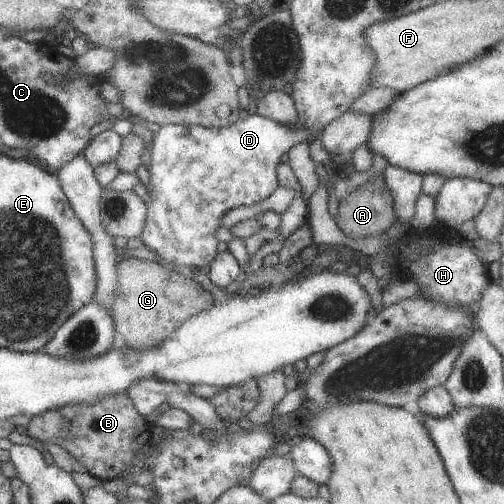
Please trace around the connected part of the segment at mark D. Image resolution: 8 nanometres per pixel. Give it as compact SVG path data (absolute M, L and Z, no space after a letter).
M257 112L220 128L189 124L161 126L152 136L146 158L150 202L147 205L146 224L140 233L142 244L162 262L176 266L185 273L204 270L218 254L216 230L221 227L220 218L224 213L230 208L254 206L266 200L278 188L276 166L285 160L287 152L298 143L309 144L312 140L320 140L322 133L312 136L300 120L296 120L296 124L290 128L290 124L264 118Z

